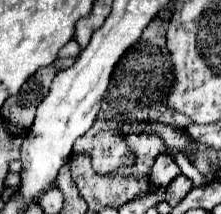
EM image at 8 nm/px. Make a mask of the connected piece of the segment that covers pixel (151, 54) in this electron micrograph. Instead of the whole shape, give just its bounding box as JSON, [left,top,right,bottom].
[73,19,189,173]

